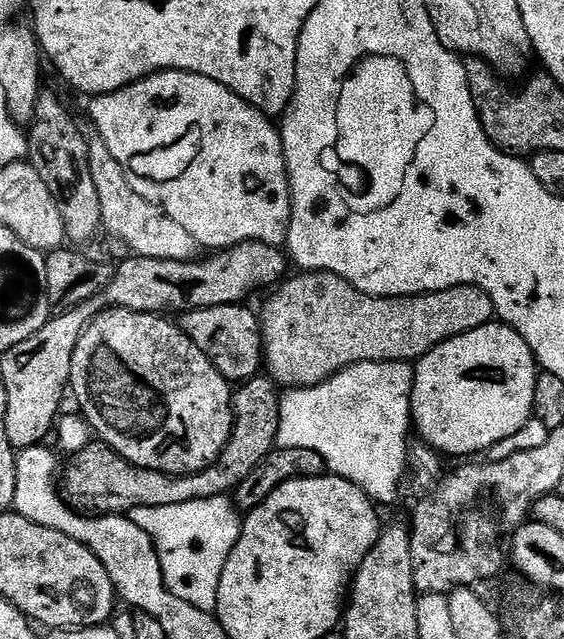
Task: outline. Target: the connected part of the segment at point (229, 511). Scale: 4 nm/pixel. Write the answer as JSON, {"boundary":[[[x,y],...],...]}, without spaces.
{"boundary":[[[215,496],[160,508],[141,506],[131,510],[128,517],[154,541],[168,592],[184,600],[184,604],[192,604],[192,608],[214,614],[224,564],[228,564],[228,556],[242,535],[244,518],[237,505],[231,499],[229,502]]]}

